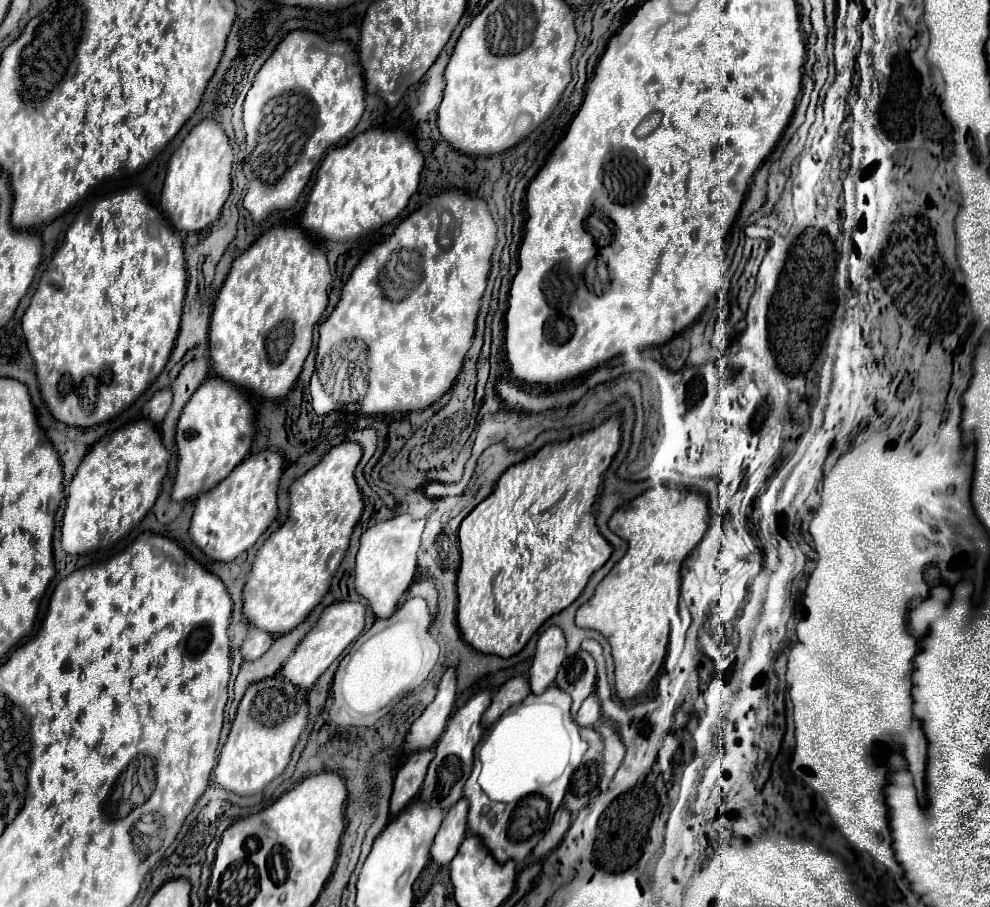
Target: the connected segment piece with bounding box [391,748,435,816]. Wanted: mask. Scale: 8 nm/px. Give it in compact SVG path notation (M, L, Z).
M435 748L415 750L395 774L395 790L391 796L391 816L397 816L421 790L425 772L433 760Z

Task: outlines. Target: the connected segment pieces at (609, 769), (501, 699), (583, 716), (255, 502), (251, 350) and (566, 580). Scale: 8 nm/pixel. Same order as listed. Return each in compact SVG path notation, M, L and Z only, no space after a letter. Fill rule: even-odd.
M605 720L605 722L597 728L597 732L601 734L601 738L603 738L603 742L605 742L605 750L603 750L603 780L601 780L601 784L599 784L599 788L605 790L607 784L611 782L613 774L617 772L617 768L619 768L621 762L623 762L625 746L623 746L621 738L617 736L617 732L613 730L613 726L611 726L609 720Z
M515 676L511 680L507 680L497 694L493 696L491 706L485 710L483 714L483 728L489 728L505 710L509 710L513 704L521 704L521 700L525 700L529 696L529 682L525 676Z
M591 694L579 708L577 716L575 716L575 722L579 726L595 726L597 722L601 720L601 704L597 700L595 694Z
M277 450L251 454L223 482L197 498L189 536L207 558L233 562L271 526L271 522L277 518L277 490L283 466L283 456Z
M275 224L265 230L239 258L233 260L231 272L215 300L209 328L213 370L221 378L273 400L283 398L291 390L311 350L313 326L327 308L327 288L331 286L327 256L315 256L313 252L315 244L301 228Z
M607 418L597 428L563 442L545 444L531 458L509 468L497 488L459 526L461 566L457 578L457 622L463 638L483 654L511 658L525 648L535 630L553 614L579 598L589 578L609 560L613 548L595 524L595 506L603 474L611 466L621 442L619 418Z

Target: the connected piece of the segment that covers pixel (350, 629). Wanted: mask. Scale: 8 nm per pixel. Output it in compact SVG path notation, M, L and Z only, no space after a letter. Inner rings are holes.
M337 602L327 606L319 622L313 626L313 630L297 646L293 656L283 664L281 676L285 676L287 680L293 680L293 684L301 688L311 688L317 682L317 678L333 664L333 660L351 642L357 640L357 636L363 632L363 626L365 626L365 606L361 602Z

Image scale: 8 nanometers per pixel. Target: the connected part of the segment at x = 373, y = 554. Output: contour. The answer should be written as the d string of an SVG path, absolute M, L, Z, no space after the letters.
M409 514L395 516L391 520L375 522L363 536L357 552L355 566L355 590L369 600L377 618L389 618L395 612L399 598L407 592L417 572L419 538L425 528L425 520L415 520Z

